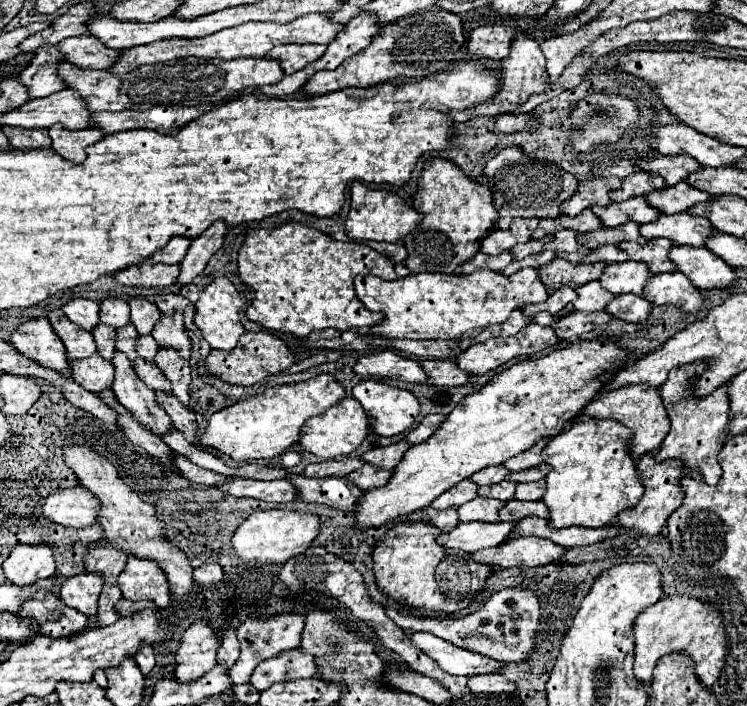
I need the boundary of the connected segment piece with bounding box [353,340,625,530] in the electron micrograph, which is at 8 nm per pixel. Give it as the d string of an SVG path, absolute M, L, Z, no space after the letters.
M611 340L601 342L573 342L569 348L549 352L541 358L529 358L519 364L509 366L507 370L493 376L491 382L487 382L479 392L473 392L465 396L455 410L445 418L445 422L433 432L431 438L427 438L423 444L411 446L403 460L395 466L393 476L385 486L379 486L375 490L363 492L363 496L357 500L355 506L355 530L367 530L367 528L379 528L383 524L391 524L401 516L407 516L415 510L427 508L441 492L449 490L463 478L469 478L473 472L497 466L509 460L515 454L521 454L529 450L539 438L555 436L559 434L569 422L583 410L583 406L589 404L601 390L601 382L597 376L601 372L611 372L617 368L617 362L625 356L625 350L621 350Z

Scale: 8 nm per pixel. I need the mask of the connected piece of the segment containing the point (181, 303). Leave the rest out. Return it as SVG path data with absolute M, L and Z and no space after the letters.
M159 294L159 296L155 296L155 304L163 314L185 312L185 308L189 306L189 302L179 294Z

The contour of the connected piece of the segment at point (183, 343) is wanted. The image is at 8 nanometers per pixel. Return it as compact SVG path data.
M181 314L163 316L161 322L157 322L157 326L153 328L151 336L157 340L161 348L173 348L177 350L177 354L181 354L181 358L191 358L191 340L185 332Z

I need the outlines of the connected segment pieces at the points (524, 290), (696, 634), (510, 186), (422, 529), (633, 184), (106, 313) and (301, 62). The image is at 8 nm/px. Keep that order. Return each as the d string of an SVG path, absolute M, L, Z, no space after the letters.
M479 268L473 274L441 274L438 272L422 272L411 274L393 282L381 280L377 276L357 276L355 278L355 292L359 300L371 312L383 312L385 320L373 328L371 334L381 334L387 338L421 338L421 340L461 340L465 334L475 332L477 328L487 328L505 322L511 310L521 308L525 304L539 304L549 298L545 284L541 282L537 268L523 268L513 276L505 276L501 272Z
M665 596L637 616L633 624L633 636L635 636L633 672L643 686L651 684L653 670L665 654L689 654L695 666L695 674L705 688L709 688L721 674L727 638L721 614L711 604L703 604L689 596Z
M505 148L501 150L495 158L491 158L485 164L485 174L487 174L487 188L493 194L493 202L499 210L499 220L497 220L497 228L507 230L511 220L521 216L521 218L557 218L561 214L559 206L575 192L577 188L577 180L573 178L573 174L569 174L567 170L563 170L559 164L555 162L541 162L541 160L533 160L529 156L525 156L525 152L521 148Z
M407 522L393 526L373 550L375 582L381 592L393 600L401 600L409 608L421 612L455 614L475 600L493 568L473 562L471 554L459 550L453 554L453 550L439 546L435 542L437 534L441 532L427 522Z
M635 172L635 174L629 174L627 178L623 178L623 184L619 190L611 192L611 198L631 198L631 196L637 196L637 194L643 194L647 196L649 192L655 192L655 190L663 190L665 188L665 182L659 174L649 174L649 172Z
M119 298L101 302L99 316L101 316L101 322L105 326L113 326L115 330L123 328L123 326L127 326L131 322L131 318L129 318L129 304L125 300L119 300Z
M283 44L275 46L267 58L279 58L283 72L293 74L305 68L307 64L319 60L325 54L325 50L327 46L321 46L321 44Z

